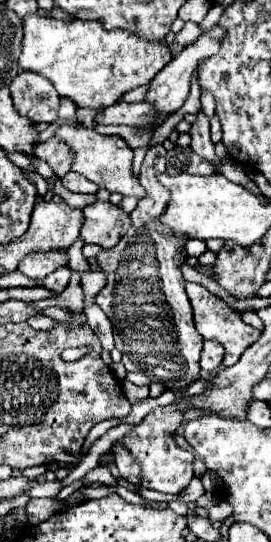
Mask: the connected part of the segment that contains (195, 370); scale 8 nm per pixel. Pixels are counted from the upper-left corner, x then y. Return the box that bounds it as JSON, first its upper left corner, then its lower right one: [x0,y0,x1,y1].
[96,145,204,389]

